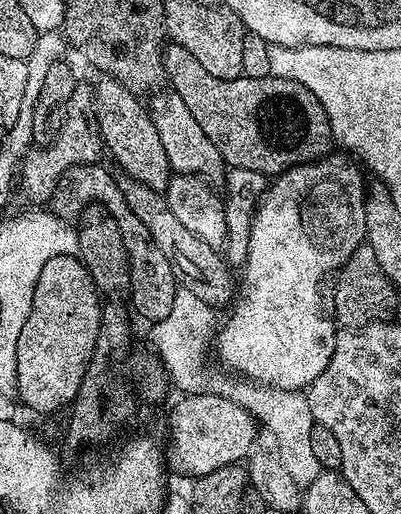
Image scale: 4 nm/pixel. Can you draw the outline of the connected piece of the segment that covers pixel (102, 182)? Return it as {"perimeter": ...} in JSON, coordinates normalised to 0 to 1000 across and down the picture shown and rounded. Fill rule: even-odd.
{"perimeter":[[[249,317],[209,319],[187,323],[165,335],[155,342],[145,366],[132,372],[127,411],[132,418],[150,420],[152,426],[172,432],[200,422],[219,399],[254,397],[259,401],[267,416],[277,416],[277,424],[287,424],[287,432],[297,440],[297,455],[307,455],[307,486],[317,486],[322,504],[319,574],[332,576],[329,605],[339,613],[344,607],[357,621],[372,623],[374,632],[392,630],[401,621],[416,619],[416,611],[426,605],[444,560],[441,535],[431,529],[426,510],[416,510],[406,486],[397,486],[387,463],[377,463],[367,440],[357,440],[357,430],[327,411],[327,401],[317,401],[284,337],[277,339],[267,329],[252,325]]]}

